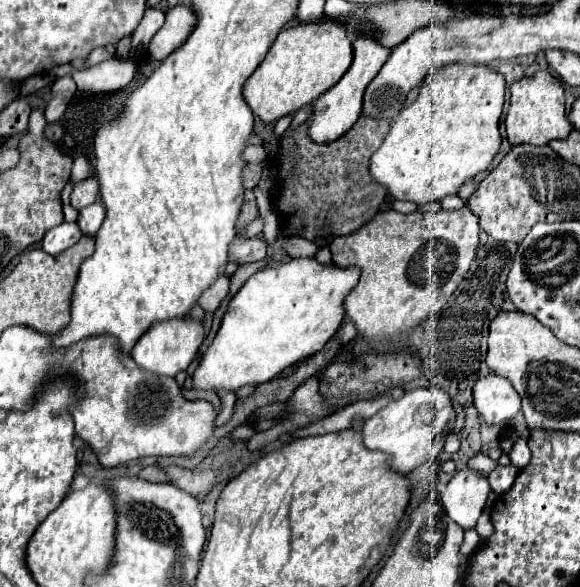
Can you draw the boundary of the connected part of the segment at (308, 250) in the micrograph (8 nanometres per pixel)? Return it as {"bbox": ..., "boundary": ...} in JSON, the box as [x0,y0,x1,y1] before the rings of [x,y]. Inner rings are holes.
{"bbox":[284,236,318,258],"boundary":[[[292,236],[284,242],[284,252],[294,258],[294,256],[314,256],[318,250],[318,246],[306,238],[300,238],[300,236]]]}

